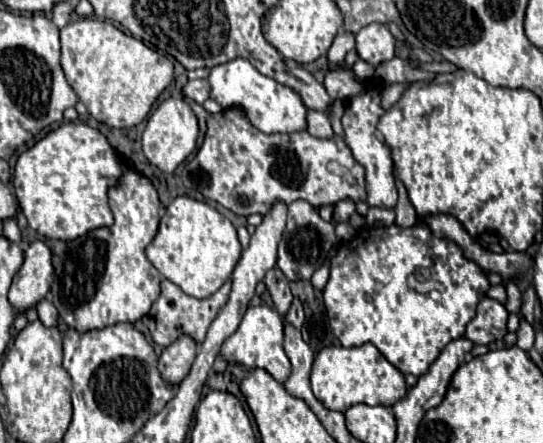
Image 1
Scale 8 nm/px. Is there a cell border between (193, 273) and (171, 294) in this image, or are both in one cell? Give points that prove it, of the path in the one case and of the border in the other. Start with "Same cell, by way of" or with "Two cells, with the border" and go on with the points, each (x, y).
Two cells, with the border (162, 277), (166, 277), (175, 285), (178, 285), (187, 295), (198, 297), (199, 299), (213, 295), (232, 278)

